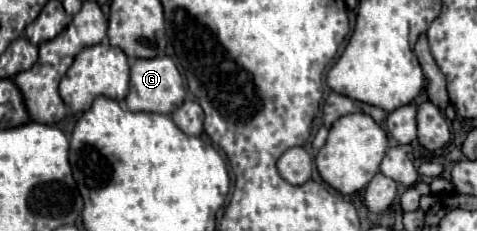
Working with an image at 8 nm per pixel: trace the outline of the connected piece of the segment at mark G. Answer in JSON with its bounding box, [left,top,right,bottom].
[127,57,185,113]

